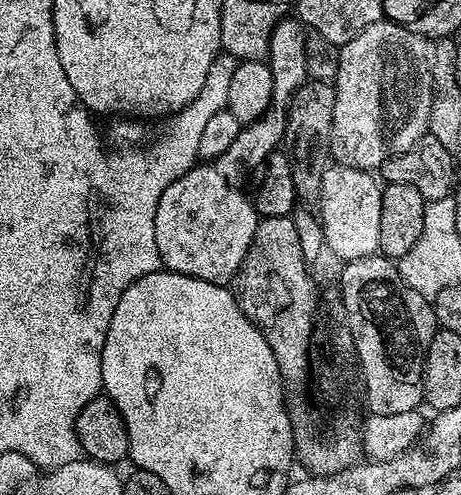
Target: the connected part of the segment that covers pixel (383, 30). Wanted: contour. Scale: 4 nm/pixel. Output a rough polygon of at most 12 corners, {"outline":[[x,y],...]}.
{"outline":[[425,36],[340,44],[332,158],[372,172],[429,130]]}

